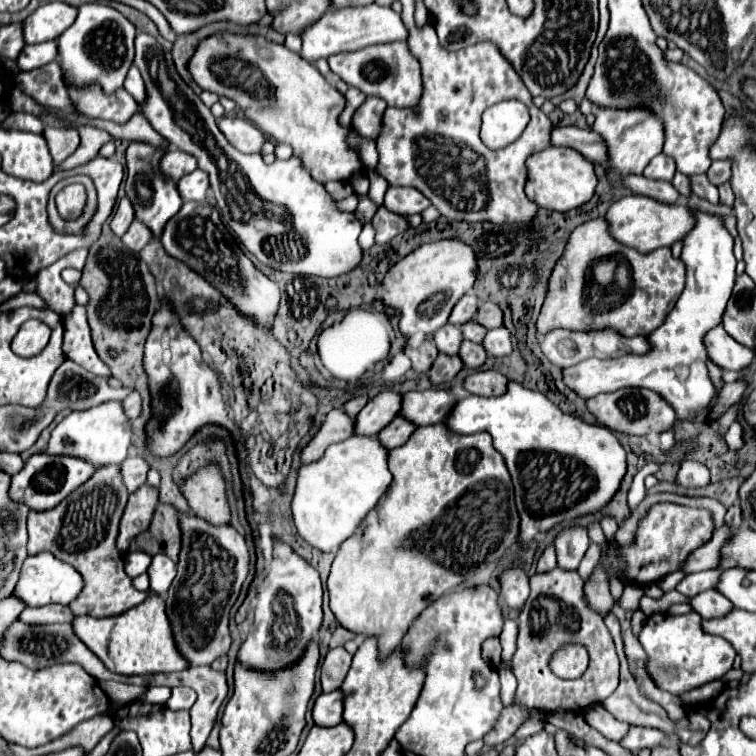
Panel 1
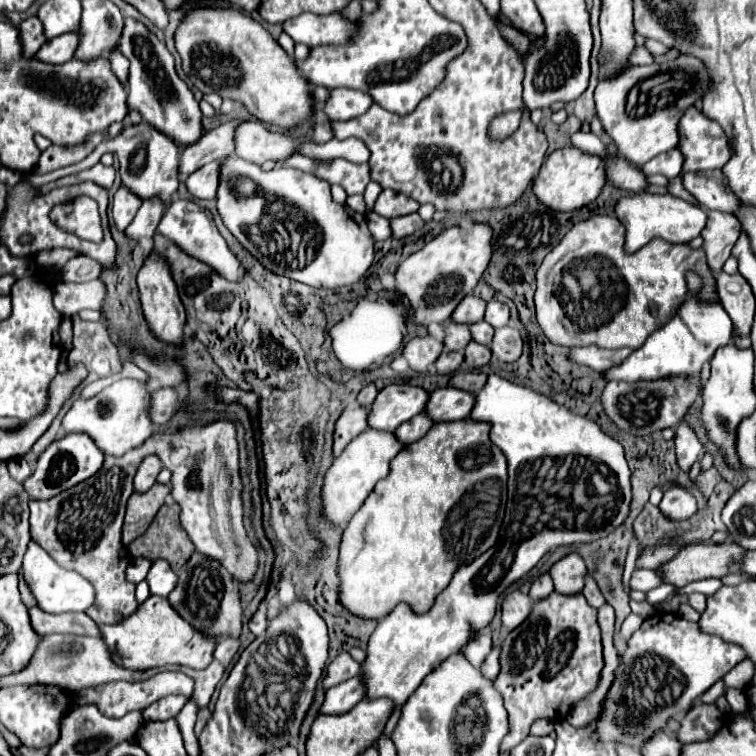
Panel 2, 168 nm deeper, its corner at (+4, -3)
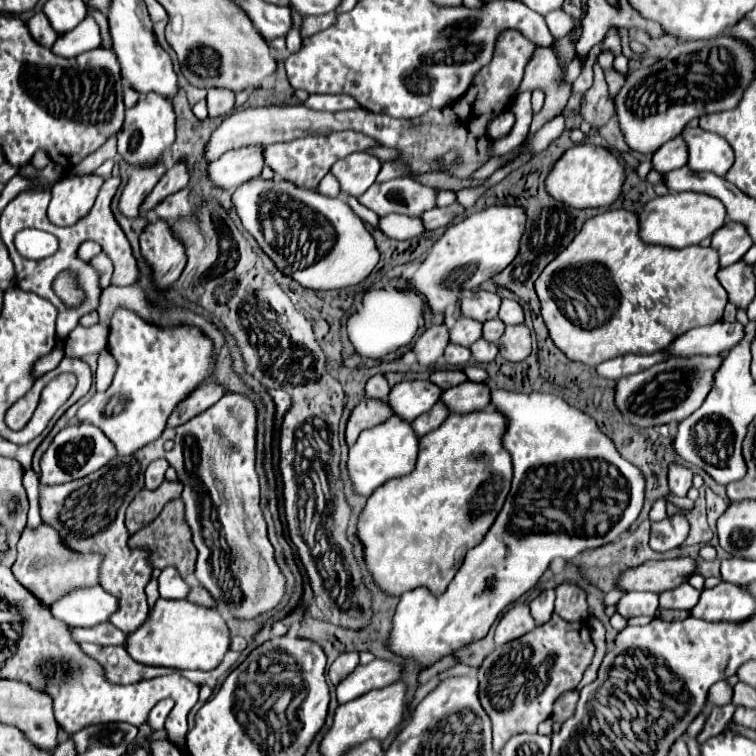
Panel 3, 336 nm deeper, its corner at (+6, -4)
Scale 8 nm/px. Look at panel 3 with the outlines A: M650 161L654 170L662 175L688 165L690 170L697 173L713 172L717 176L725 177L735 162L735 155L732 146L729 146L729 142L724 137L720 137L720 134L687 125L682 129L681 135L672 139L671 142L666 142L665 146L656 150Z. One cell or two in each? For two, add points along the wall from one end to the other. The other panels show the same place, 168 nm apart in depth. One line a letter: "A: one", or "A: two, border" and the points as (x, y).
A: two, border (681, 135), (688, 154), (687, 164)

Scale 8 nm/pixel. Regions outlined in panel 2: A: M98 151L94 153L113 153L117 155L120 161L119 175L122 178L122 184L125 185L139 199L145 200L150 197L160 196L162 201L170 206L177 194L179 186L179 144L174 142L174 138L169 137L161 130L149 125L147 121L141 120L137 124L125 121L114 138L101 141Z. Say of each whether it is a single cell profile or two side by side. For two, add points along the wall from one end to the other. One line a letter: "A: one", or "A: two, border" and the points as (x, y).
A: one

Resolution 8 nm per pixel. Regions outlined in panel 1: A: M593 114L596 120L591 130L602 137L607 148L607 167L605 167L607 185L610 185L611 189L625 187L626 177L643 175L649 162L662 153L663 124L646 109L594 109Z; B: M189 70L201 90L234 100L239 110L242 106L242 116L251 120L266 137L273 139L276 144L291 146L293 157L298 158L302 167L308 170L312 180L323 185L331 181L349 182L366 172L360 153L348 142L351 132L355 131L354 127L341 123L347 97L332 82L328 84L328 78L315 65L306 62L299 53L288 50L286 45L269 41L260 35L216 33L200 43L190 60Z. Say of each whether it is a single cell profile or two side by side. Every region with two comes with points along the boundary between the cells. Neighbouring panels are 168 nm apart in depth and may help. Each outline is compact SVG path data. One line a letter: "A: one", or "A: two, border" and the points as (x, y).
A: one
B: one

